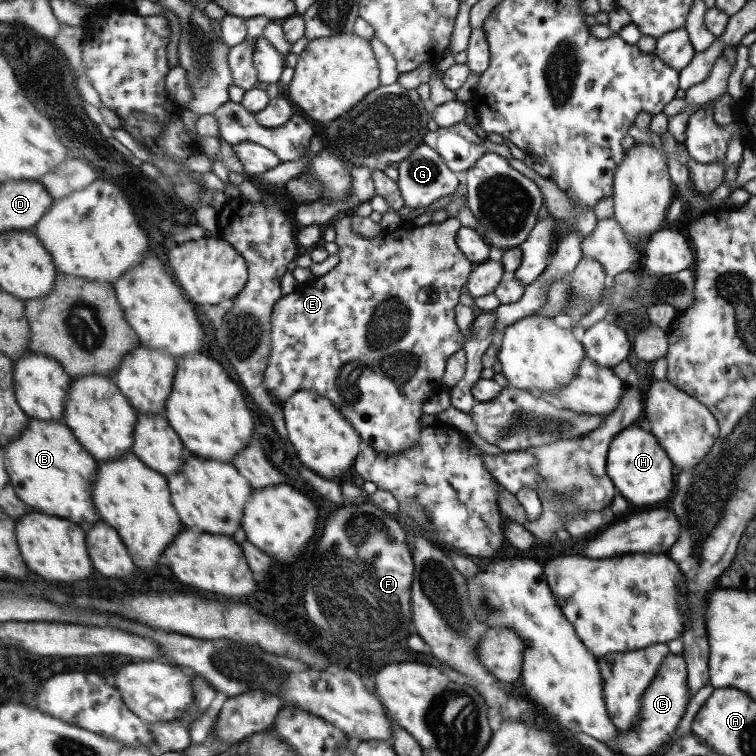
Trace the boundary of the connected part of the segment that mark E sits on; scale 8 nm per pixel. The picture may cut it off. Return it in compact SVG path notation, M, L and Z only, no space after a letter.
M348 213L340 216L339 218L333 220L330 224L335 227L335 231L337 231L336 244L339 246L339 264L331 269L328 273L321 275L318 278L312 277L308 282L298 284L292 293L288 295L283 295L283 298L280 301L277 301L276 310L273 311L272 316L272 324L273 324L273 352L269 355L268 368L264 375L264 388L266 392L269 392L269 395L275 399L276 401L283 403L287 400L291 399L291 396L297 394L300 391L312 391L317 395L323 396L328 400L331 400L337 408L339 408L339 412L347 418L348 422L356 429L356 432L361 435L363 444L369 444L369 446L373 446L377 452L385 452L385 454L389 454L389 456L399 456L399 454L403 454L403 452L407 453L407 450L413 450L413 448L417 448L419 446L419 440L421 440L422 431L424 430L423 422L421 422L421 418L425 416L425 401L429 400L431 396L437 396L437 392L441 392L442 390L447 390L446 384L444 382L445 374L448 370L449 360L452 359L453 354L456 352L464 351L464 346L466 342L466 338L461 332L461 328L459 328L459 324L457 324L456 320L456 308L459 306L459 302L461 302L461 294L463 294L463 286L468 284L469 276L471 276L471 272L473 272L473 268L476 266L472 260L469 260L469 257L461 250L460 244L457 243L457 234L459 234L461 227L463 227L463 223L460 219L460 216L456 217L448 217L442 222L435 223L429 222L422 227L415 226L412 231L402 231L397 229L395 232L387 232L382 233L375 238L369 238L369 240L365 240L365 238L361 238L359 234L355 234L353 232L353 228L351 228L351 219L353 219L353 213Z

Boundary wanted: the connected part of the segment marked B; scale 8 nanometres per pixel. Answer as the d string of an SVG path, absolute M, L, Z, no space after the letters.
M33 420L33 428L5 448L5 460L9 460L9 472L17 496L37 508L41 514L61 516L75 524L81 524L88 532L102 520L93 502L93 482L99 472L95 458L79 444L69 426L49 424Z

